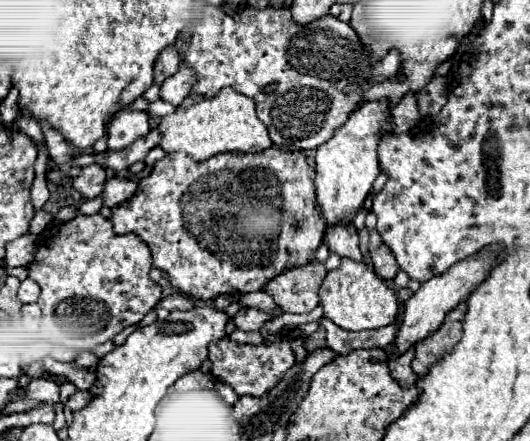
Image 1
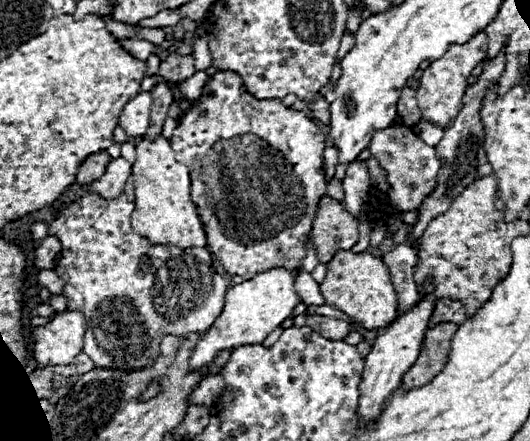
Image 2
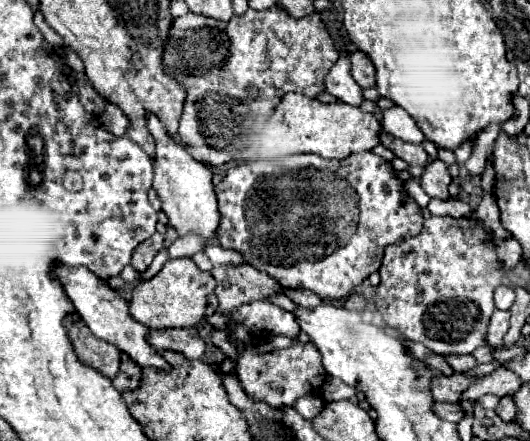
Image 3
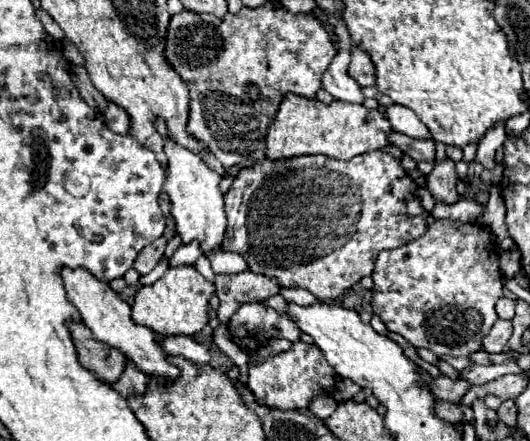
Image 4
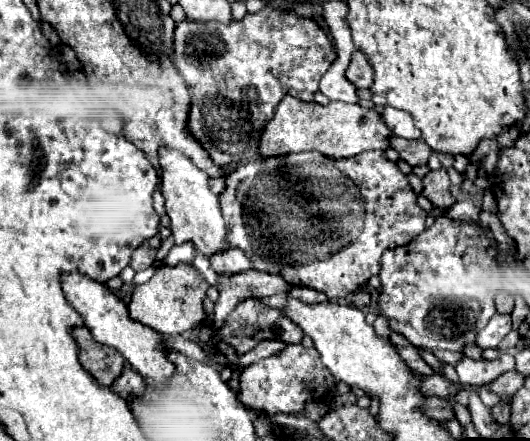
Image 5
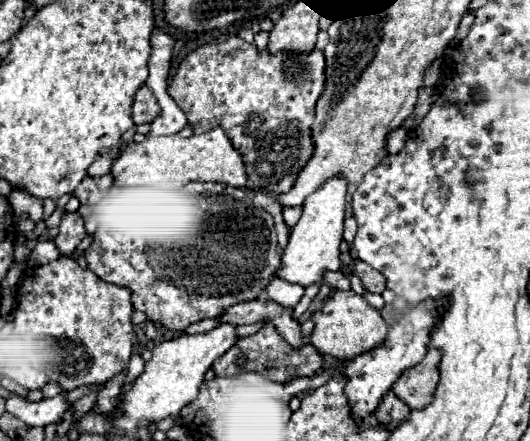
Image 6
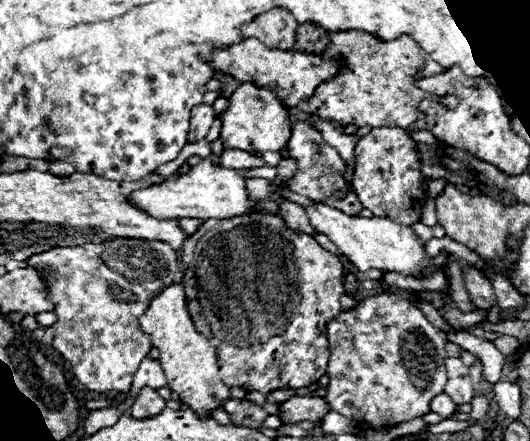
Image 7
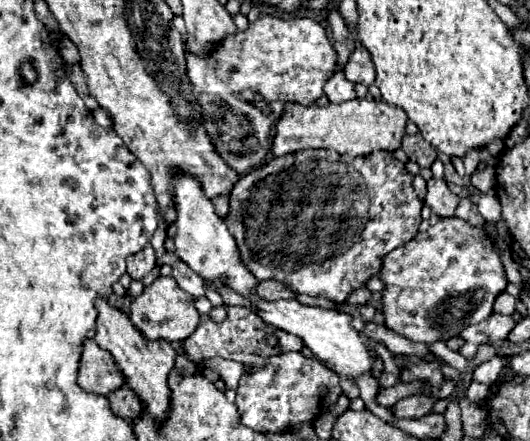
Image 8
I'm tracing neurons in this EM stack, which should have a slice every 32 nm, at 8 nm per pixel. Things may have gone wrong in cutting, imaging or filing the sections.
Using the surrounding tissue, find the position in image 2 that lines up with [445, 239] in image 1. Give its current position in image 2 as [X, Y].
[330, 394]

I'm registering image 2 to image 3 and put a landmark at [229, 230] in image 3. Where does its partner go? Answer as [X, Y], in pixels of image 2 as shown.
[284, 253]

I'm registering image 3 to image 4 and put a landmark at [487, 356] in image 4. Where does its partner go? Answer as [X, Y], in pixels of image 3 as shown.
[484, 352]

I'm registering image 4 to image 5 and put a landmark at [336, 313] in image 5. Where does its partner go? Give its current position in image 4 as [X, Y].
[332, 313]

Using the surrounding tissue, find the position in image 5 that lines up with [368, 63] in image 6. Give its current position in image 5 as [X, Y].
[132, 41]

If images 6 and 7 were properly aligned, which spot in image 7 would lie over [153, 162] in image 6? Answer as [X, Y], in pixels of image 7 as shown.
[191, 372]

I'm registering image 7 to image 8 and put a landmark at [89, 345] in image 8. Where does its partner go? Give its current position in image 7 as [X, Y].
[251, 30]

